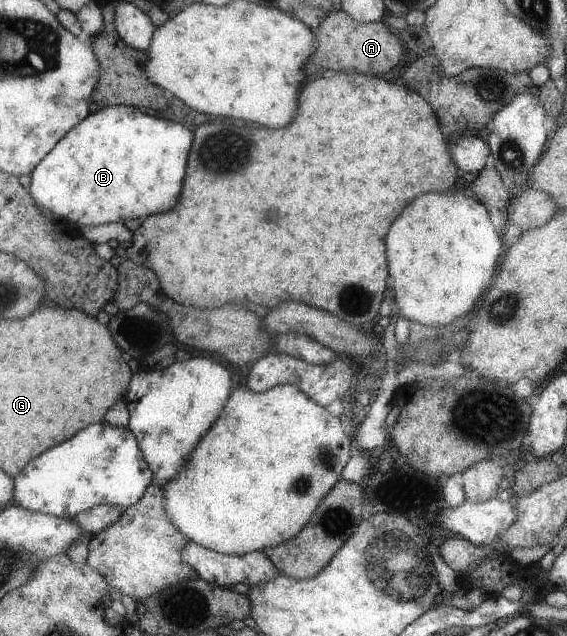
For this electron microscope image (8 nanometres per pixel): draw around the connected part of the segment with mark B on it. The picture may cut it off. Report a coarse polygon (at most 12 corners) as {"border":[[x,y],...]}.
{"border":[[136,106],[75,125],[31,173],[80,228],[174,207],[192,133]]}

